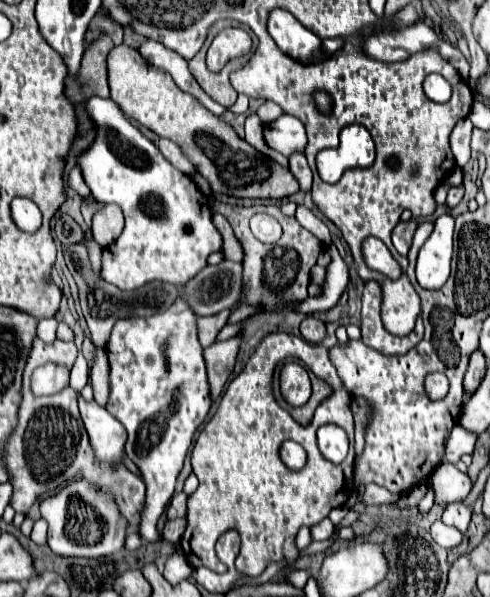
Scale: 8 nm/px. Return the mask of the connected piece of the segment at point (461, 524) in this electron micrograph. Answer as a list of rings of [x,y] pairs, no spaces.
[[[451,503],[451,505],[445,507],[441,521],[443,521],[445,525],[455,527],[455,529],[459,529],[461,533],[465,533],[465,531],[467,531],[467,525],[469,525],[469,521],[471,521],[471,507],[467,507],[467,505],[463,505],[463,503]]]

